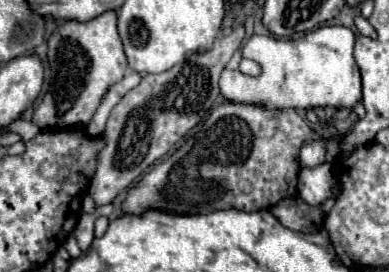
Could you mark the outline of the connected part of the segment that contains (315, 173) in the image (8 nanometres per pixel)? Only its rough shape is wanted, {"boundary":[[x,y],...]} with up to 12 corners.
{"boundary":[[333,164],[299,170],[299,196],[323,204],[335,184]]}

